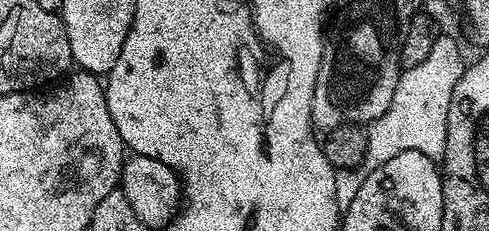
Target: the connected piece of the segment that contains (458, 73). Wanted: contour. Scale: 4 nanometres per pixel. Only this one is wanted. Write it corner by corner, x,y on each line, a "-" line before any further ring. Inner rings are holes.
437,38
429,57
413,68
404,70
397,81
393,101
383,116
366,128
367,148
361,167
364,172
385,165
397,153
416,151
425,153
425,157
442,160
447,140
447,122
449,121
449,101
453,101
453,89
463,75
463,51
455,39

